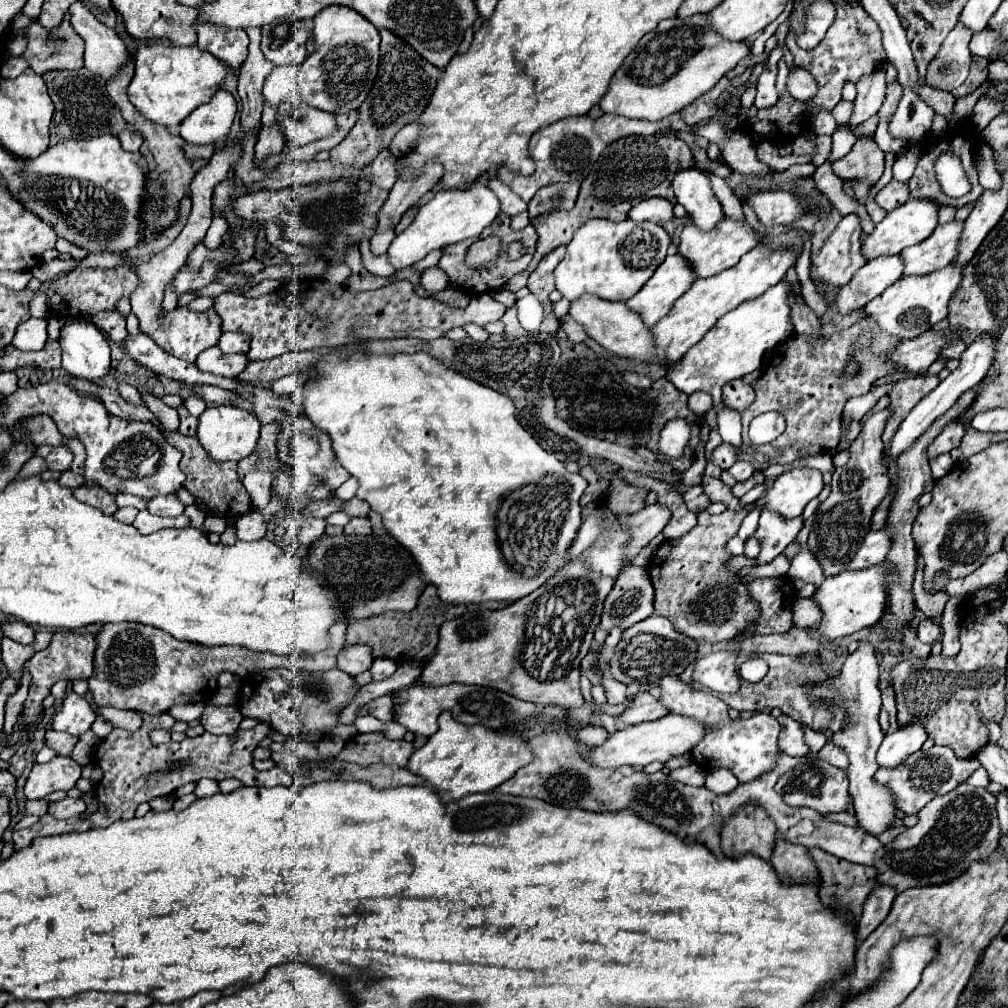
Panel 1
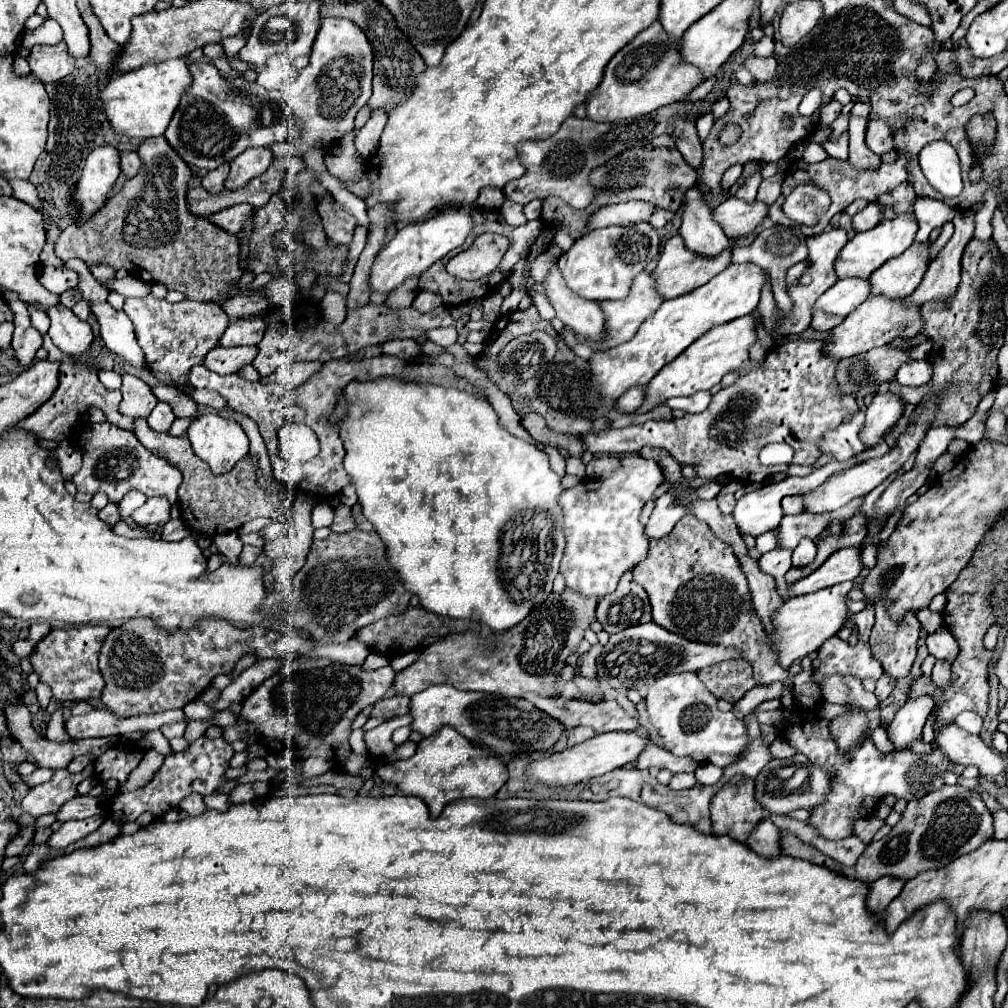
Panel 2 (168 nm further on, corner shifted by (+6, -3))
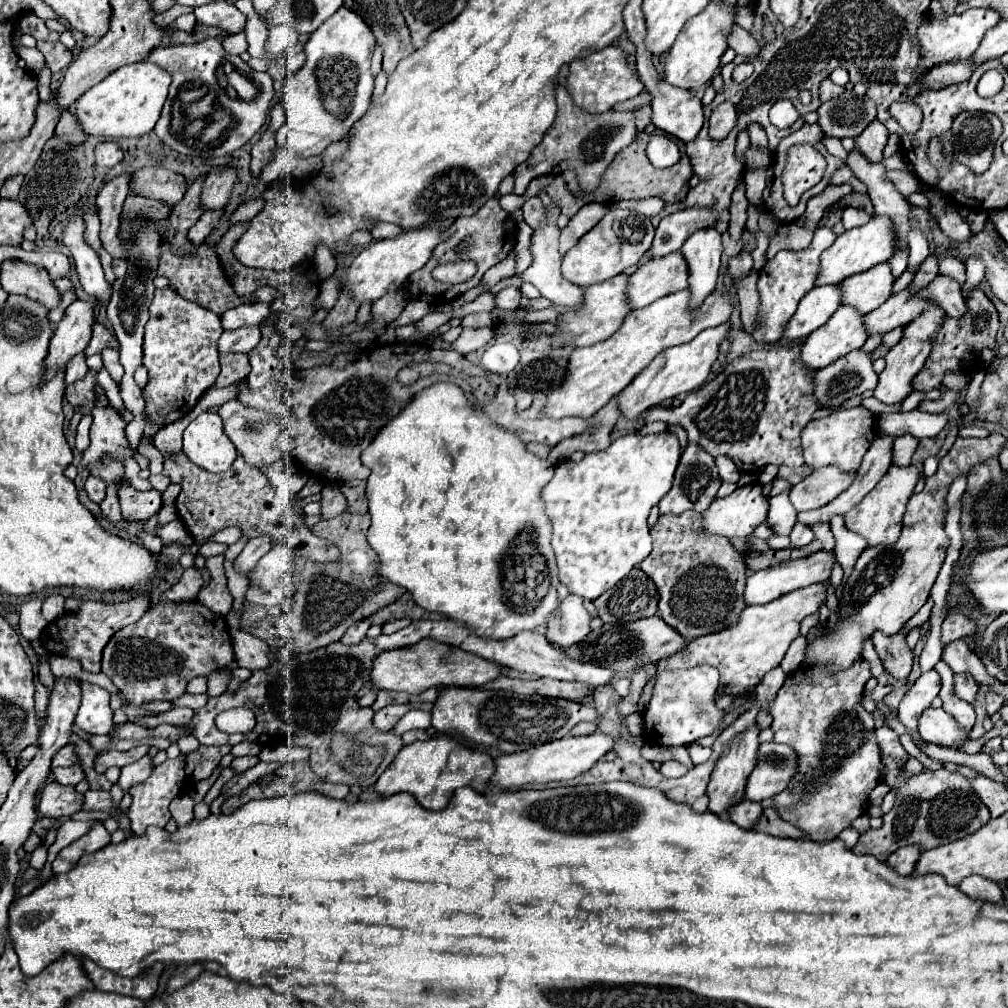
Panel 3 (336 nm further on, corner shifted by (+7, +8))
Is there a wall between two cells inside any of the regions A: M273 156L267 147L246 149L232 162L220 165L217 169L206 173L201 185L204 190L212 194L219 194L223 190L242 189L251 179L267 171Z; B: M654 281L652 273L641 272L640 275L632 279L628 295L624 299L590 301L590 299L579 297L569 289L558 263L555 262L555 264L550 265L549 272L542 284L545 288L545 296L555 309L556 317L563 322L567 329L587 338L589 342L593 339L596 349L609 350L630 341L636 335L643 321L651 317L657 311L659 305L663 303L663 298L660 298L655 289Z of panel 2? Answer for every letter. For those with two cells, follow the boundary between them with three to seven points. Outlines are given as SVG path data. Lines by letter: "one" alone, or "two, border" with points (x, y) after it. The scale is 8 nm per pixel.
A: two, border (230, 163), (224, 178), (224, 189)
B: two, border (598, 302), (604, 317), (604, 323), (602, 334), (595, 343)

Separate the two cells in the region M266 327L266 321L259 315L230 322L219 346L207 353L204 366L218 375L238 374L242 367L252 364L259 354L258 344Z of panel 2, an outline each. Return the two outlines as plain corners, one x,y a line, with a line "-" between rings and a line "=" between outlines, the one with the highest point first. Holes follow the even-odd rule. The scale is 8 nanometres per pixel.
250,315
230,322
219,342
220,347
241,345
258,346
266,330
266,321
259,315
=
255,345
218,346
207,353
204,366
218,375
238,374
242,367
252,364
257,354
259,354
259,348

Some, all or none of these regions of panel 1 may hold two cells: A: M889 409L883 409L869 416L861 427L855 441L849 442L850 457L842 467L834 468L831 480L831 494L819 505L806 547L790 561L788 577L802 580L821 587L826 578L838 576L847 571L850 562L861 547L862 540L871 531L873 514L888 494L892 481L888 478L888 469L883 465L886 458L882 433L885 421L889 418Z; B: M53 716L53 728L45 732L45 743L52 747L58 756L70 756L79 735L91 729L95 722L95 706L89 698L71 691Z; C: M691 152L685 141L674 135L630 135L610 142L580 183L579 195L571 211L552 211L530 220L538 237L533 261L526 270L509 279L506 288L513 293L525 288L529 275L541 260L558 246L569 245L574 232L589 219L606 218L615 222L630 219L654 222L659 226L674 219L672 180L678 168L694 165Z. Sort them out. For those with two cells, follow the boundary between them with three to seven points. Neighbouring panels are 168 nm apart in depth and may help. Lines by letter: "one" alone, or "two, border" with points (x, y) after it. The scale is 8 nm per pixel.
A: two, border (805, 547), (816, 559), (826, 577)
B: two, border (52, 729), (71, 733), (77, 737)
C: two, border (672, 199), (660, 195), (642, 199), (629, 211), (629, 218)

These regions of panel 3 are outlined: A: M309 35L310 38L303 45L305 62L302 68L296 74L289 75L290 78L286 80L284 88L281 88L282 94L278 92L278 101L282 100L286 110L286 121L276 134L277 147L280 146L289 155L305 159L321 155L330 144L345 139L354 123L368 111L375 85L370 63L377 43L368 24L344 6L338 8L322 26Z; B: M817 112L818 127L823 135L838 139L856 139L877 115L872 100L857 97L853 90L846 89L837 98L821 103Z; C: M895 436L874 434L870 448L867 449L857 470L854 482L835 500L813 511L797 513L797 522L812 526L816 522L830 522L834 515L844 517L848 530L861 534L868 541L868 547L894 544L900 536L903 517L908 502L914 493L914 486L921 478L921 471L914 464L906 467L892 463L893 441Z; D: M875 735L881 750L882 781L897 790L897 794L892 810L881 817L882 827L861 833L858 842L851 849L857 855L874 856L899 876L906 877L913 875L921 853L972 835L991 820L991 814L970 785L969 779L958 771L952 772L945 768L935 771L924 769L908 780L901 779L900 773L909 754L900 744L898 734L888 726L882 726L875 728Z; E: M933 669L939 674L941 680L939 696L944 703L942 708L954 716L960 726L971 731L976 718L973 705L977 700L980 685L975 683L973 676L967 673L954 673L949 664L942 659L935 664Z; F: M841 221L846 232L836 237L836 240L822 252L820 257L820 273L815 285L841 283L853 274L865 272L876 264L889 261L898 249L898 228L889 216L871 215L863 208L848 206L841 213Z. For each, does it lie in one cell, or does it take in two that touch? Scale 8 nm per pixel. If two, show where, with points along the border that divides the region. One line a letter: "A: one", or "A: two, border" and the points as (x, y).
A: one
B: one
C: two, border (892, 463), (873, 488), (844, 516)
D: two, border (920, 853), (915, 845), (904, 846), (894, 851), (884, 861)
E: two, border (955, 673), (953, 677), (954, 693), (972, 705)
F: two, border (872, 215), (862, 225), (846, 230)

